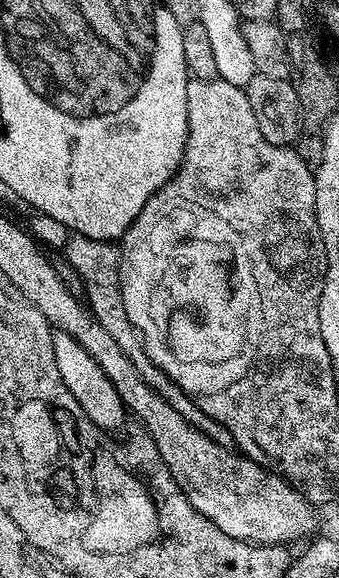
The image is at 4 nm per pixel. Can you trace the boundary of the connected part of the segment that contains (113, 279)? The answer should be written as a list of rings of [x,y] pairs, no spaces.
[[[76,235],[70,236],[69,241],[69,257],[68,264],[73,266],[73,270],[81,276],[82,282],[87,283],[87,293],[89,289],[89,297],[87,296],[87,305],[91,310],[95,320],[102,325],[107,331],[107,335],[111,335],[116,341],[120,341],[122,349],[126,350],[131,359],[131,363],[135,367],[135,371],[139,371],[139,375],[150,387],[161,387],[163,395],[171,397],[171,403],[175,403],[175,407],[179,407],[179,411],[183,411],[183,415],[189,415],[191,419],[197,419],[195,423],[201,423],[199,431],[203,431],[211,439],[215,439],[215,443],[220,445],[233,445],[233,436],[231,431],[227,431],[227,427],[223,427],[223,423],[219,423],[219,419],[211,416],[211,423],[207,425],[205,419],[199,419],[199,413],[195,413],[189,404],[194,401],[188,393],[183,391],[183,387],[179,387],[179,383],[169,387],[153,369],[147,365],[147,351],[145,344],[141,342],[141,336],[137,334],[137,328],[131,323],[131,319],[127,319],[127,307],[123,307],[123,295],[121,294],[121,250],[114,242],[100,241],[99,239],[87,239]]]

